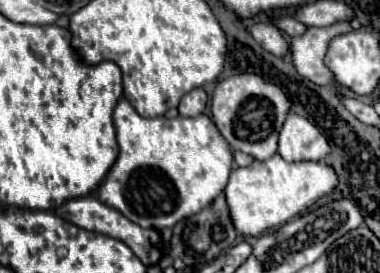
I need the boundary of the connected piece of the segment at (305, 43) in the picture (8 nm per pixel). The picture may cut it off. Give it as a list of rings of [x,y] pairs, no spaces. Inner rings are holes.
[[[339,22],[331,28],[309,28],[303,36],[293,38],[291,54],[297,72],[317,86],[333,86],[337,90],[347,92],[347,88],[335,80],[329,66],[325,66],[325,54],[333,38],[349,32],[353,32],[351,24]]]

